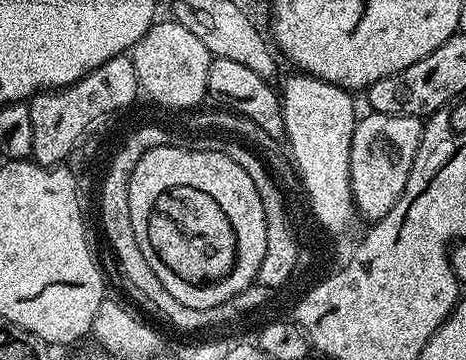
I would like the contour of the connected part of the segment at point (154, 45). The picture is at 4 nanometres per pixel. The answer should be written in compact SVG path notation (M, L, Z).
M173 19L166 20L156 20L151 30L130 50L129 56L144 94L148 93L157 104L167 109L191 109L207 97L209 67L213 58L193 31L181 27L181 23Z

